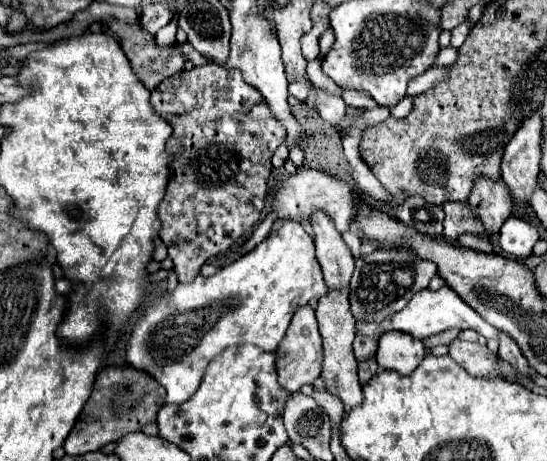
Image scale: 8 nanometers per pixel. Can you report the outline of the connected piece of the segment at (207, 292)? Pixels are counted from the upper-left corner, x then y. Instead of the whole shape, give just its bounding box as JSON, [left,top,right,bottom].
[126,221,328,403]

